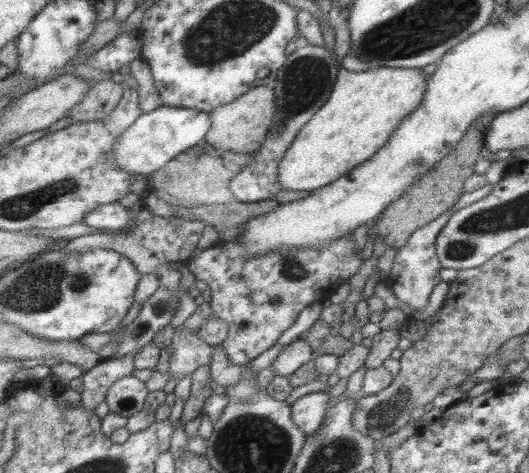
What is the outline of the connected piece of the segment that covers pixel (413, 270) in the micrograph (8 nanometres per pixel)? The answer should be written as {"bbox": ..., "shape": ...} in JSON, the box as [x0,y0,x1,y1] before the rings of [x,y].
{"bbox":[388,186,490,312],"shape":[[[482,186],[477,190],[469,192],[469,194],[462,193],[450,207],[451,210],[447,210],[447,214],[441,214],[437,216],[435,220],[427,222],[425,226],[413,230],[409,238],[407,238],[407,242],[405,242],[401,248],[397,248],[388,277],[389,282],[391,282],[390,289],[401,304],[405,304],[407,308],[411,308],[413,312],[421,312],[421,310],[423,310],[423,307],[427,304],[427,298],[429,298],[429,294],[431,294],[431,289],[435,284],[440,282],[438,274],[441,265],[435,256],[437,233],[445,226],[445,222],[449,221],[451,214],[454,214],[466,205],[472,204],[471,202],[479,200],[479,198],[485,196],[489,191],[490,190],[485,190],[485,186]]]}

